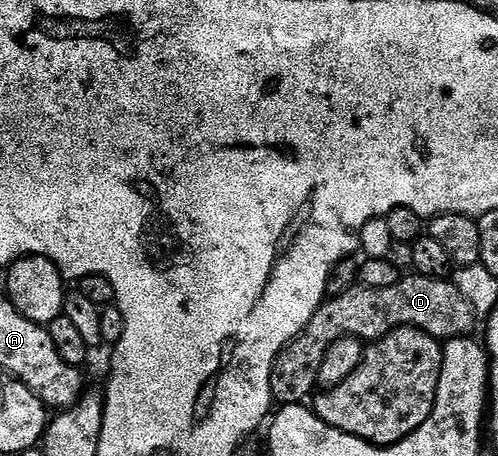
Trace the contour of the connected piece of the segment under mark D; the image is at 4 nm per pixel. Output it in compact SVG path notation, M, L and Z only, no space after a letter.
M404 274L401 275L398 282L394 282L394 286L355 287L338 293L333 300L332 297L325 299L324 303L320 305L320 309L314 314L314 318L310 318L308 325L278 354L270 374L270 390L273 401L277 405L304 404L307 401L307 396L311 397L317 391L322 358L326 358L326 350L330 350L330 346L343 336L353 336L359 340L371 342L381 340L396 328L417 328L430 334L435 340L447 342L459 336L472 336L475 333L476 323L478 323L476 311L470 306L470 302L466 302L466 298L462 298L458 286L454 286L451 279Z

